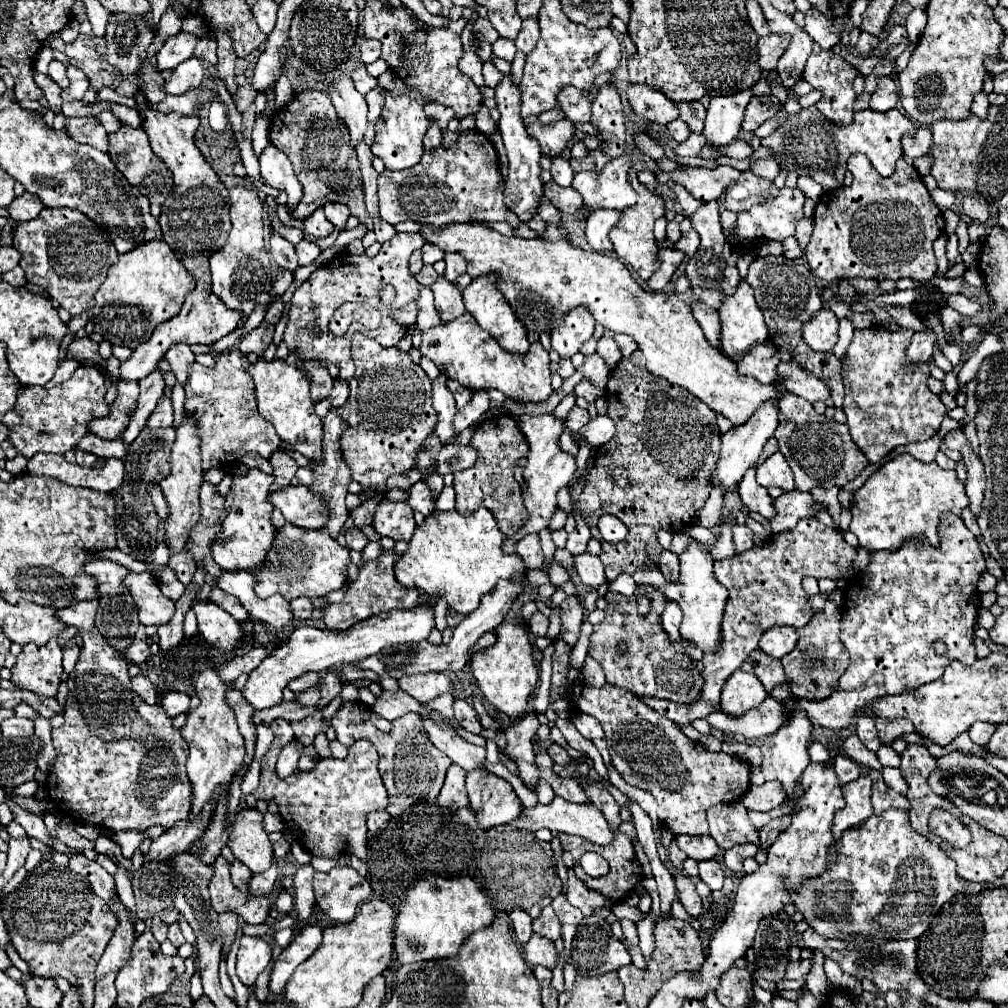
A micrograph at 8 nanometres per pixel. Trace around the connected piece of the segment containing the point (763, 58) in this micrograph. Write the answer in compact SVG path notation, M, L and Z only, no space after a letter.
M770 33L758 39L758 63L762 71L774 71L778 59L784 55L788 47L788 39L784 35Z

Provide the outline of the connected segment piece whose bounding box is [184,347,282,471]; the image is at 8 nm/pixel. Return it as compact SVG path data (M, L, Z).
M230 347L222 353L216 353L216 363L210 367L190 365L190 375L184 385L186 403L184 413L194 413L198 417L198 435L202 451L202 469L212 467L234 467L240 457L254 451L264 459L270 459L272 453L280 447L280 437L274 427L258 413L254 381L248 373L248 359L240 353L238 347Z

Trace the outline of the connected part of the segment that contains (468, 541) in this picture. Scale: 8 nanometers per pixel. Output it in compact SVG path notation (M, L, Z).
M486 507L470 515L462 515L456 509L434 509L432 515L416 527L408 551L394 565L394 575L400 585L418 587L430 597L442 595L450 609L468 615L478 607L480 597L496 587L498 579L510 579L512 573L522 573L526 569L518 555L502 553L502 539L504 535Z

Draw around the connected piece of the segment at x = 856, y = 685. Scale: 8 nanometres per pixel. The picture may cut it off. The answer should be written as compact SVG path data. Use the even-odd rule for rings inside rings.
M946 513L938 529L940 547L932 547L926 537L920 537L918 541L906 541L906 545L902 545L898 551L872 553L868 567L848 581L844 589L844 617L840 623L840 639L850 653L850 665L840 677L838 689L830 697L826 697L826 701L814 703L798 699L798 705L802 705L802 711L806 711L814 725L834 731L848 729L856 723L854 717L864 711L874 699L900 695L924 683L932 683L942 677L944 667L950 661L960 661L964 665L972 665L976 661L974 625L980 609L980 593L976 585L980 575L986 573L986 561L976 537L968 531L960 517ZM934 641L946 643L944 655L938 655L934 651Z

